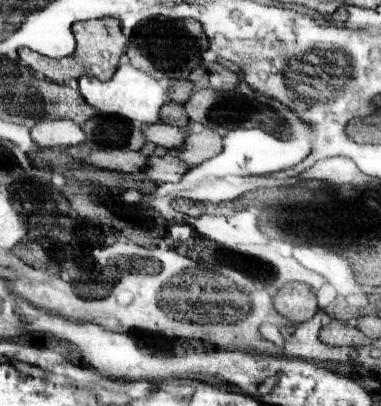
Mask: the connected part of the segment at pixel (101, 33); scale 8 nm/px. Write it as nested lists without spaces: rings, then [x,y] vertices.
[[[98,18],[98,20],[86,20],[86,22],[76,22],[72,26],[74,36],[76,36],[76,50],[68,58],[62,60],[50,60],[46,56],[40,56],[38,52],[32,52],[28,48],[20,48],[18,56],[20,60],[30,66],[38,76],[50,78],[56,82],[68,82],[72,78],[80,76],[96,76],[100,80],[110,80],[118,68],[118,60],[126,50],[126,38],[122,34],[120,22],[116,18]]]

